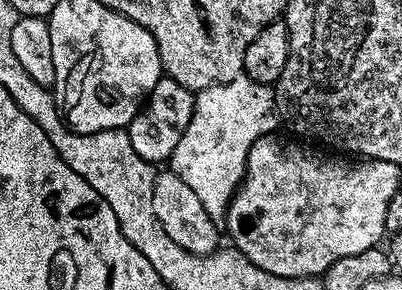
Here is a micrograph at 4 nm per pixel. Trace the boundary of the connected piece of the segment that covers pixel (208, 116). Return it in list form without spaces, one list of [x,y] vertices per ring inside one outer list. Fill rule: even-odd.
[[[240,78],[216,84],[196,93],[193,117],[179,138],[179,146],[169,155],[167,164],[173,173],[203,202],[203,210],[215,221],[224,221],[229,203],[245,176],[245,163],[251,146],[261,136],[272,133],[279,124],[275,115],[275,92],[268,84]]]

